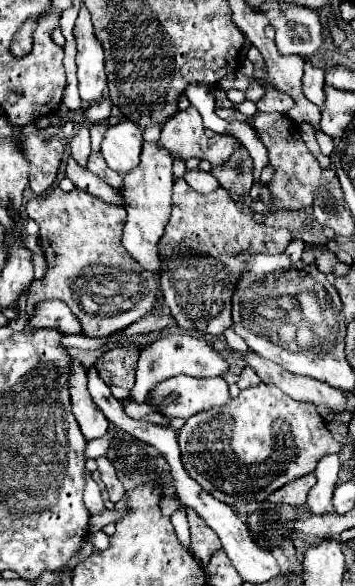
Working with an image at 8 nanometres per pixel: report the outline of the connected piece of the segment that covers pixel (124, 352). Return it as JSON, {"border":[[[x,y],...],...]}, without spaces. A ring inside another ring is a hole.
{"border":[[[127,343],[121,347],[113,347],[109,349],[103,357],[97,359],[95,367],[101,375],[101,379],[113,387],[123,387],[123,389],[131,389],[135,383],[135,365],[137,365],[137,345],[135,343]]]}

